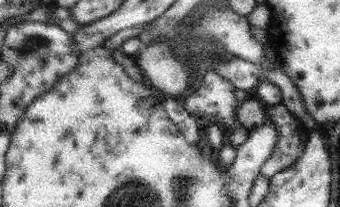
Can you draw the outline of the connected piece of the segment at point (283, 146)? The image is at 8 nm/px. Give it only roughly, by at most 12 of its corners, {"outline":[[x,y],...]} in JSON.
{"outline":[[283,104],[269,107],[279,134],[260,169],[267,181],[303,155],[309,131]]}

